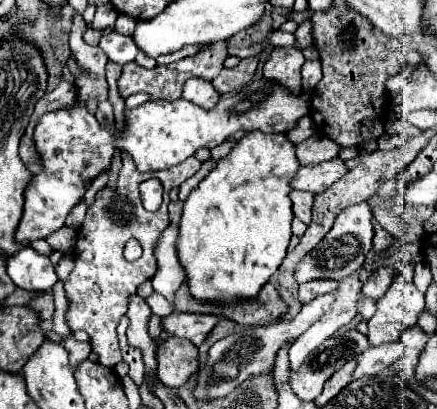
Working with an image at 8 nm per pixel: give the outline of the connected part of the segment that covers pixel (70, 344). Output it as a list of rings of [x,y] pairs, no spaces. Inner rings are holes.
[[[73,335],[71,337],[63,337],[63,347],[67,349],[67,353],[69,353],[69,361],[71,361],[71,365],[75,367],[75,365],[79,365],[81,361],[85,361],[87,357],[89,357],[89,353],[91,353],[91,345],[89,343],[81,343],[81,341],[77,341]]]

